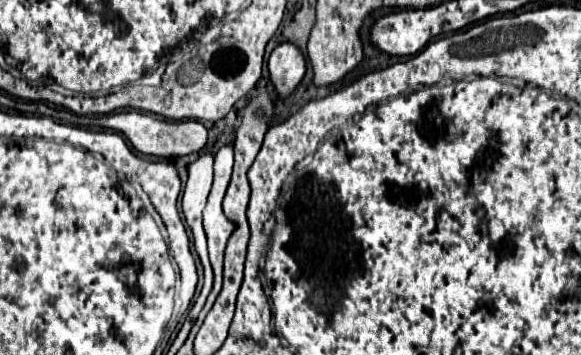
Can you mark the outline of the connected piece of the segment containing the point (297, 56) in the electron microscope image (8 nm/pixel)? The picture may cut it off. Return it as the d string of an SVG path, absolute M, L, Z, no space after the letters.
M286 42L272 52L268 60L268 70L270 70L270 82L276 94L280 98L288 98L304 78L306 60L294 44Z

